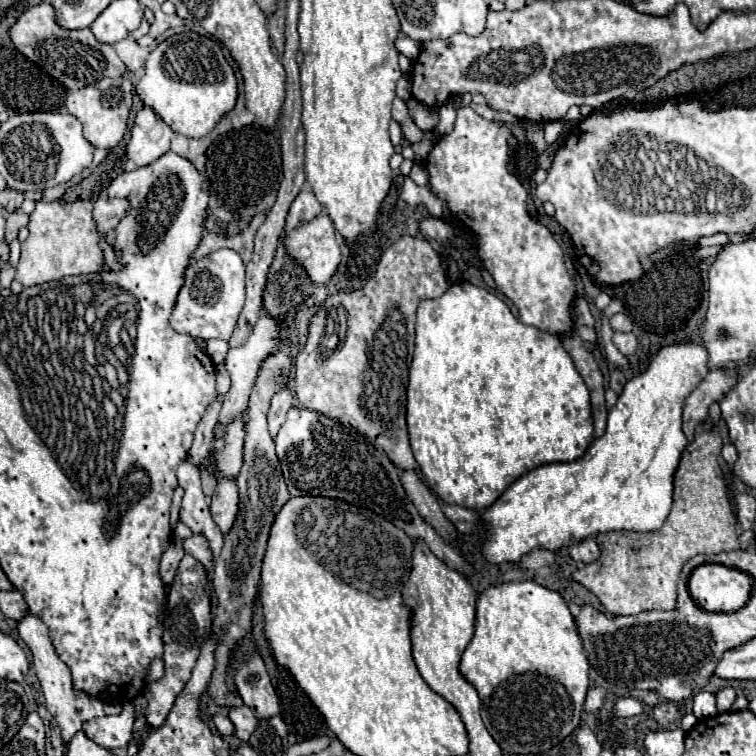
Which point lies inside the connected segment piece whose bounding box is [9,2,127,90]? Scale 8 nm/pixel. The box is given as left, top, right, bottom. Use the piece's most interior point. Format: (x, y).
(73, 57)

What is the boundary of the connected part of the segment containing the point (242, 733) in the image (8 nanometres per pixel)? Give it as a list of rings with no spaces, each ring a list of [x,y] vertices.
[[[241,704],[241,706],[231,706],[231,708],[229,708],[229,718],[231,718],[231,722],[235,724],[235,736],[237,736],[239,740],[247,742],[249,736],[251,736],[251,732],[257,728],[257,720],[255,720],[253,712],[251,712],[245,704]]]

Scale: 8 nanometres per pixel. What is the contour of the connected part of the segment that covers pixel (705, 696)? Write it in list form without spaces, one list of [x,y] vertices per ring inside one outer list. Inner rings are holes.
[[[699,691],[693,696],[693,713],[699,719],[717,716],[716,697],[707,691]]]

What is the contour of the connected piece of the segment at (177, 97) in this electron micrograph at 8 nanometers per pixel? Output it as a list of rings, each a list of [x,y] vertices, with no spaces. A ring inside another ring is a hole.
[[[189,32],[163,40],[149,54],[145,76],[135,86],[135,92],[173,132],[187,138],[203,138],[215,128],[225,112],[233,110],[237,80],[221,46],[207,36]]]

